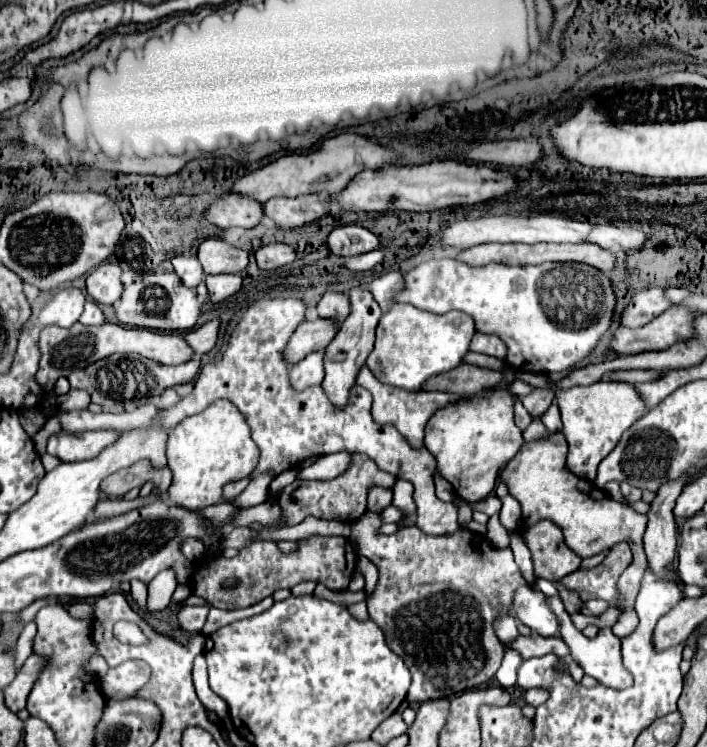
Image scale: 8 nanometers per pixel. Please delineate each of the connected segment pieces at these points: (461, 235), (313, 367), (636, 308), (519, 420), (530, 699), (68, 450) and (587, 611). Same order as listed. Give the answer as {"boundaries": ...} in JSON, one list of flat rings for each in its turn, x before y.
{"boundaries":[[[549,213,537,215,487,215,477,219,461,219,449,225,441,235,441,245,453,247,457,251,465,251,473,245,481,243,581,243,589,233,591,223,579,223,567,217,557,217]],[[313,351,307,357,303,357,299,363,295,363,289,369,289,377,291,377,291,385,295,389,305,389,309,385,321,383,325,377,325,369,323,369,323,359,325,353,323,351]],[[651,287,639,291,633,301,629,303,627,311,623,313,621,325,629,329,637,329,653,321,653,317,659,317,665,309,669,309,673,303,665,297,665,291,661,287]],[[517,397,514,407,515,414,515,423,517,423,517,427,521,429,521,431,525,431,527,427,529,427,529,419,531,419,531,415,525,411,525,407,523,407,520,399]],[[529,689,525,691,525,705,531,705,531,707,539,707,549,695,543,691,543,689]],[[89,431,89,433,57,433,49,437,47,453,57,455,63,463,93,459,101,449,117,441,119,433,115,431]],[[595,599,595,601,587,601,587,603,583,603,580,612,587,616,594,615,595,617,601,617,601,613,605,613,607,607,609,607,609,605,607,605,605,601]]]}

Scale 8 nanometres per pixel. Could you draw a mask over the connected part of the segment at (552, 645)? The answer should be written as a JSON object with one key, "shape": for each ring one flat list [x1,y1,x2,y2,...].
{"shape":[[533,633,531,637,517,637,513,641,513,647,523,655,523,659,531,659,531,657,541,657,547,653,555,653,559,659,569,659,569,647,565,645,565,641,561,637,541,637,537,633]]}

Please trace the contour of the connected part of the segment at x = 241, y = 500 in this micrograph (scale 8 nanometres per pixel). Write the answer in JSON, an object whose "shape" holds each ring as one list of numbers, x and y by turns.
{"shape":[[253,479,247,485,247,489,239,497,235,497,231,503,235,507,253,507,253,505,259,505,259,503,263,503,267,499,267,489,269,489,269,481,267,479,265,481,255,481]]}

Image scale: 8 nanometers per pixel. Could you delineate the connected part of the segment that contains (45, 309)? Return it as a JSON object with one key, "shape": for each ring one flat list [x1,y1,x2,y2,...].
{"shape":[[75,287,61,289,41,307,37,315,37,323,39,327,47,327,47,325,71,327,75,321,79,321,83,313,83,303,85,303,85,295,79,289]]}

